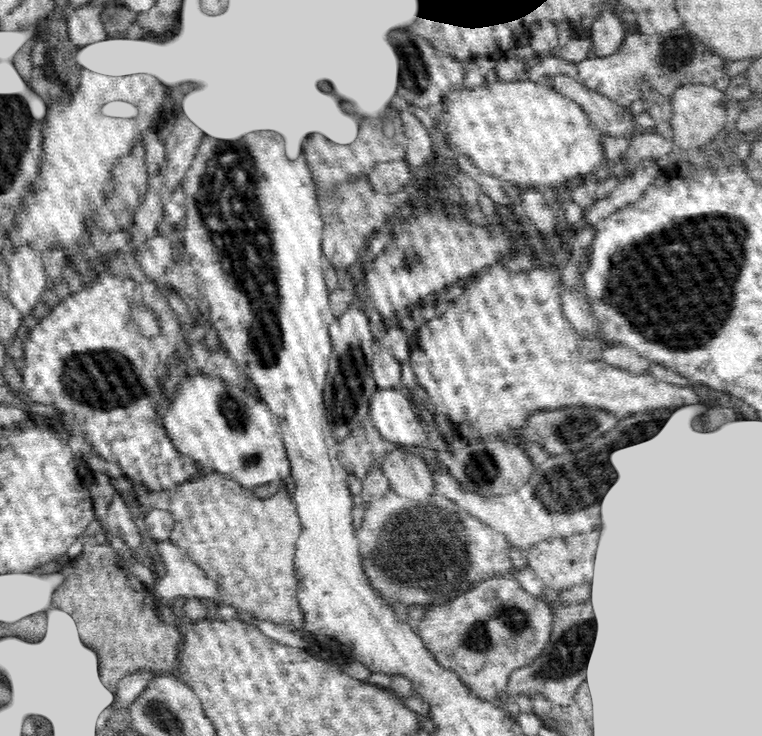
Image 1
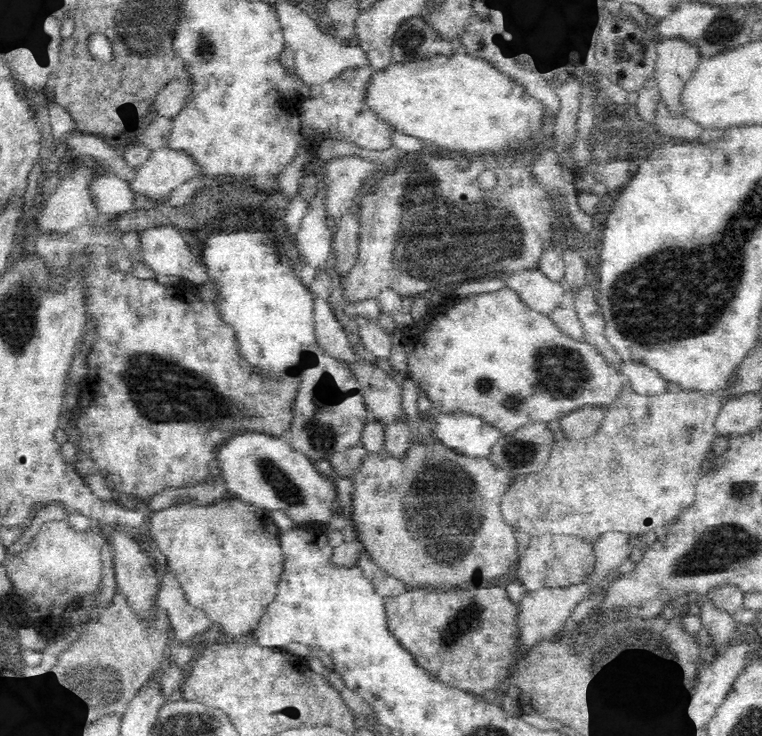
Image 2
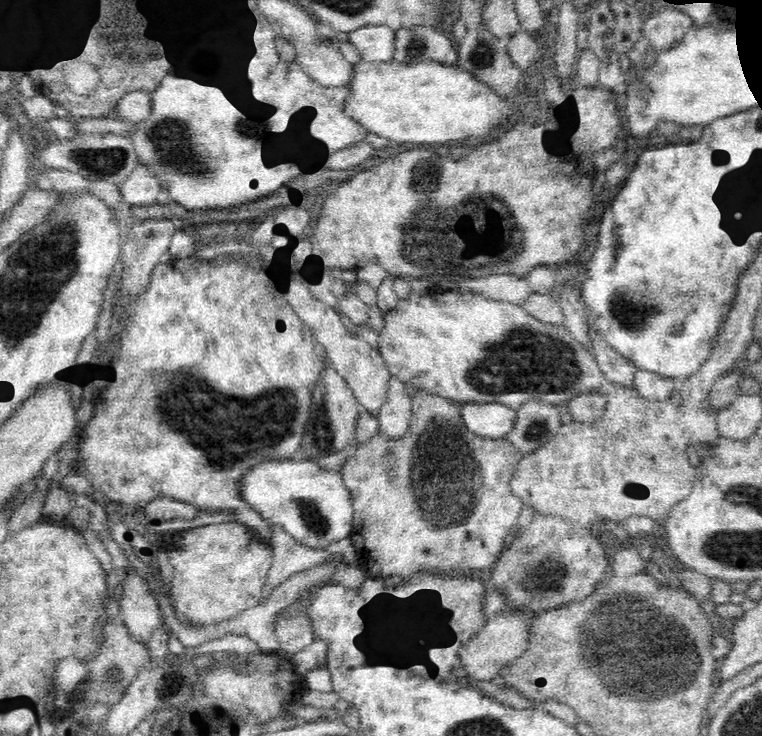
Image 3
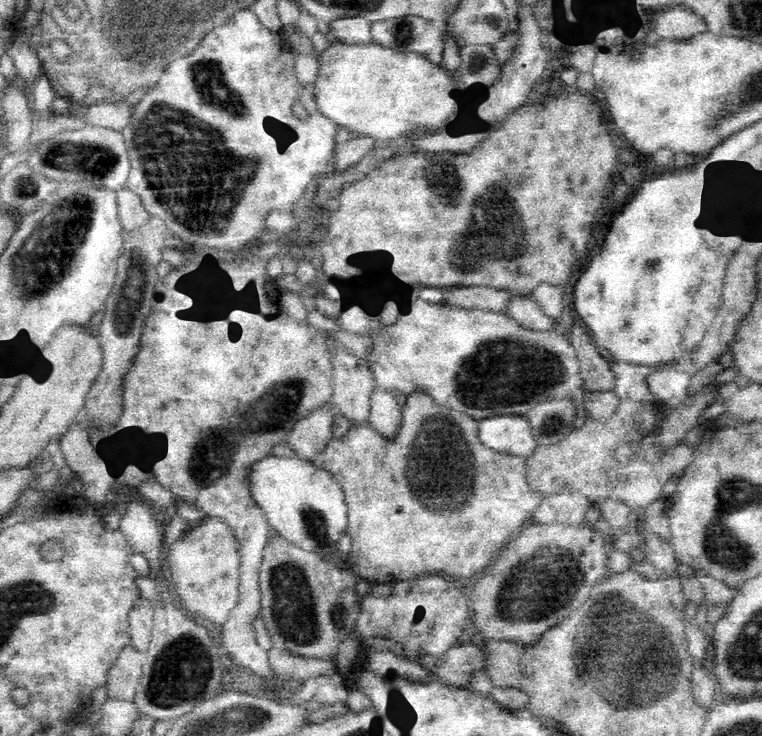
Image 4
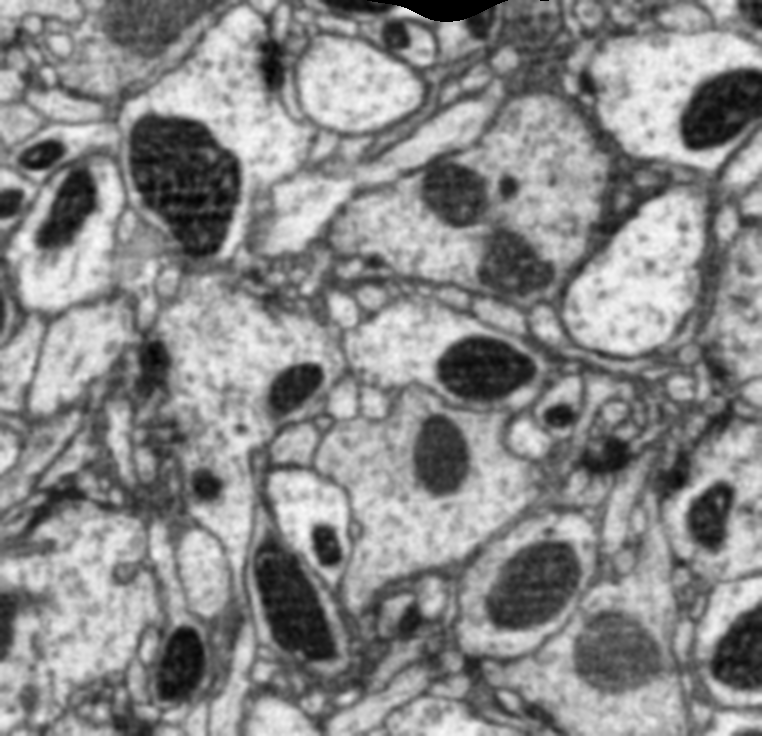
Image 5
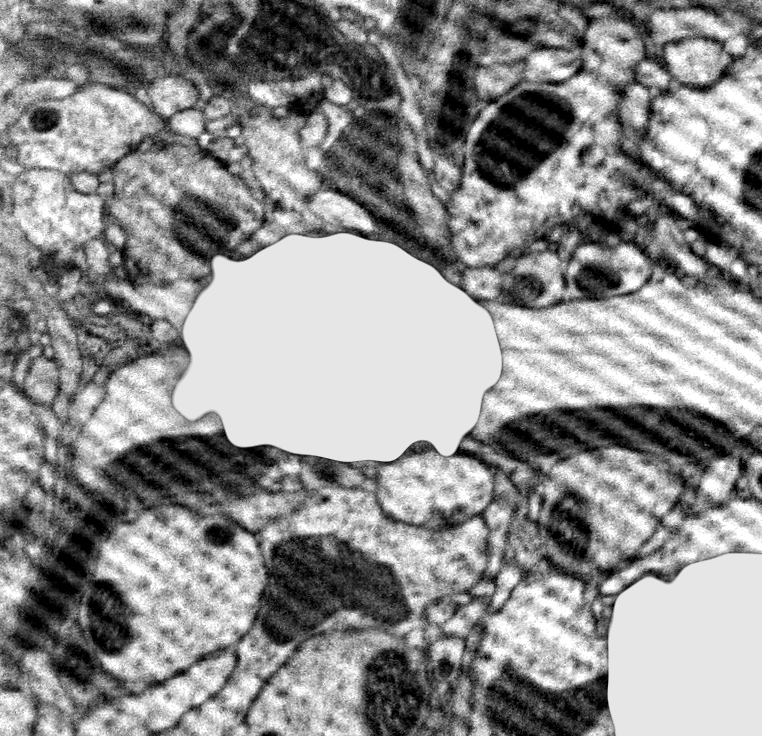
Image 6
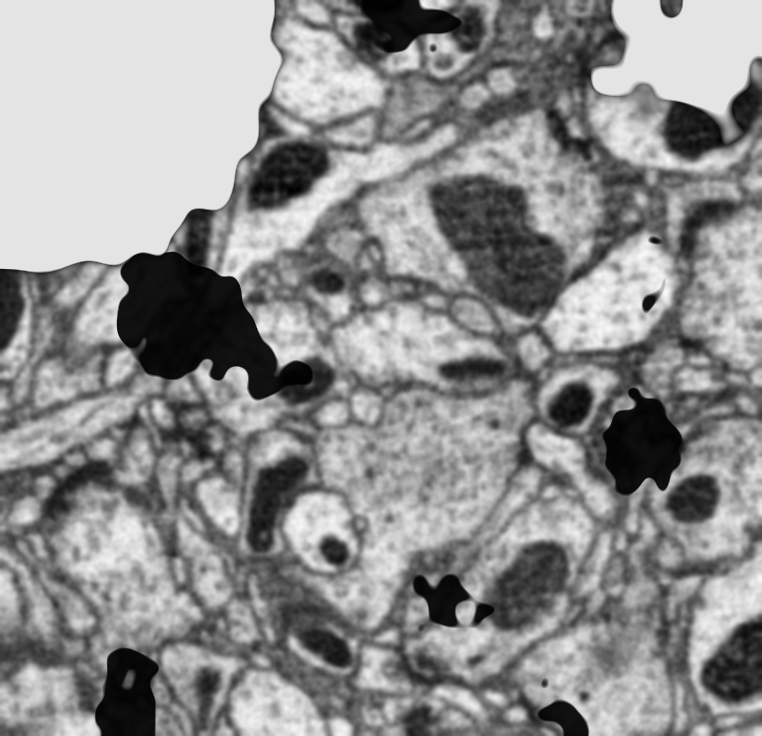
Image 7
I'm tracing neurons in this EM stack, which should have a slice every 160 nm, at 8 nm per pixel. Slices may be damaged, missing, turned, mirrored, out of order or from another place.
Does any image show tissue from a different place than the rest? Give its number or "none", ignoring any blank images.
6

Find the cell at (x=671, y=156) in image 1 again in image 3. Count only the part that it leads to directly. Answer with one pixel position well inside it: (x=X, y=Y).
(x=669, y=27)

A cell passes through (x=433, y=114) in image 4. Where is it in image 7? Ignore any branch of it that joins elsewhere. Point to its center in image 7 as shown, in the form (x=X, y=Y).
(x=307, y=71)

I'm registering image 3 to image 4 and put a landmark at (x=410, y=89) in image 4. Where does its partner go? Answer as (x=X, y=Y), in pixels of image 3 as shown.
(x=415, y=97)

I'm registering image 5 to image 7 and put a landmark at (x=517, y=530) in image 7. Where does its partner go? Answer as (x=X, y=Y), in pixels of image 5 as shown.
(x=518, y=530)

